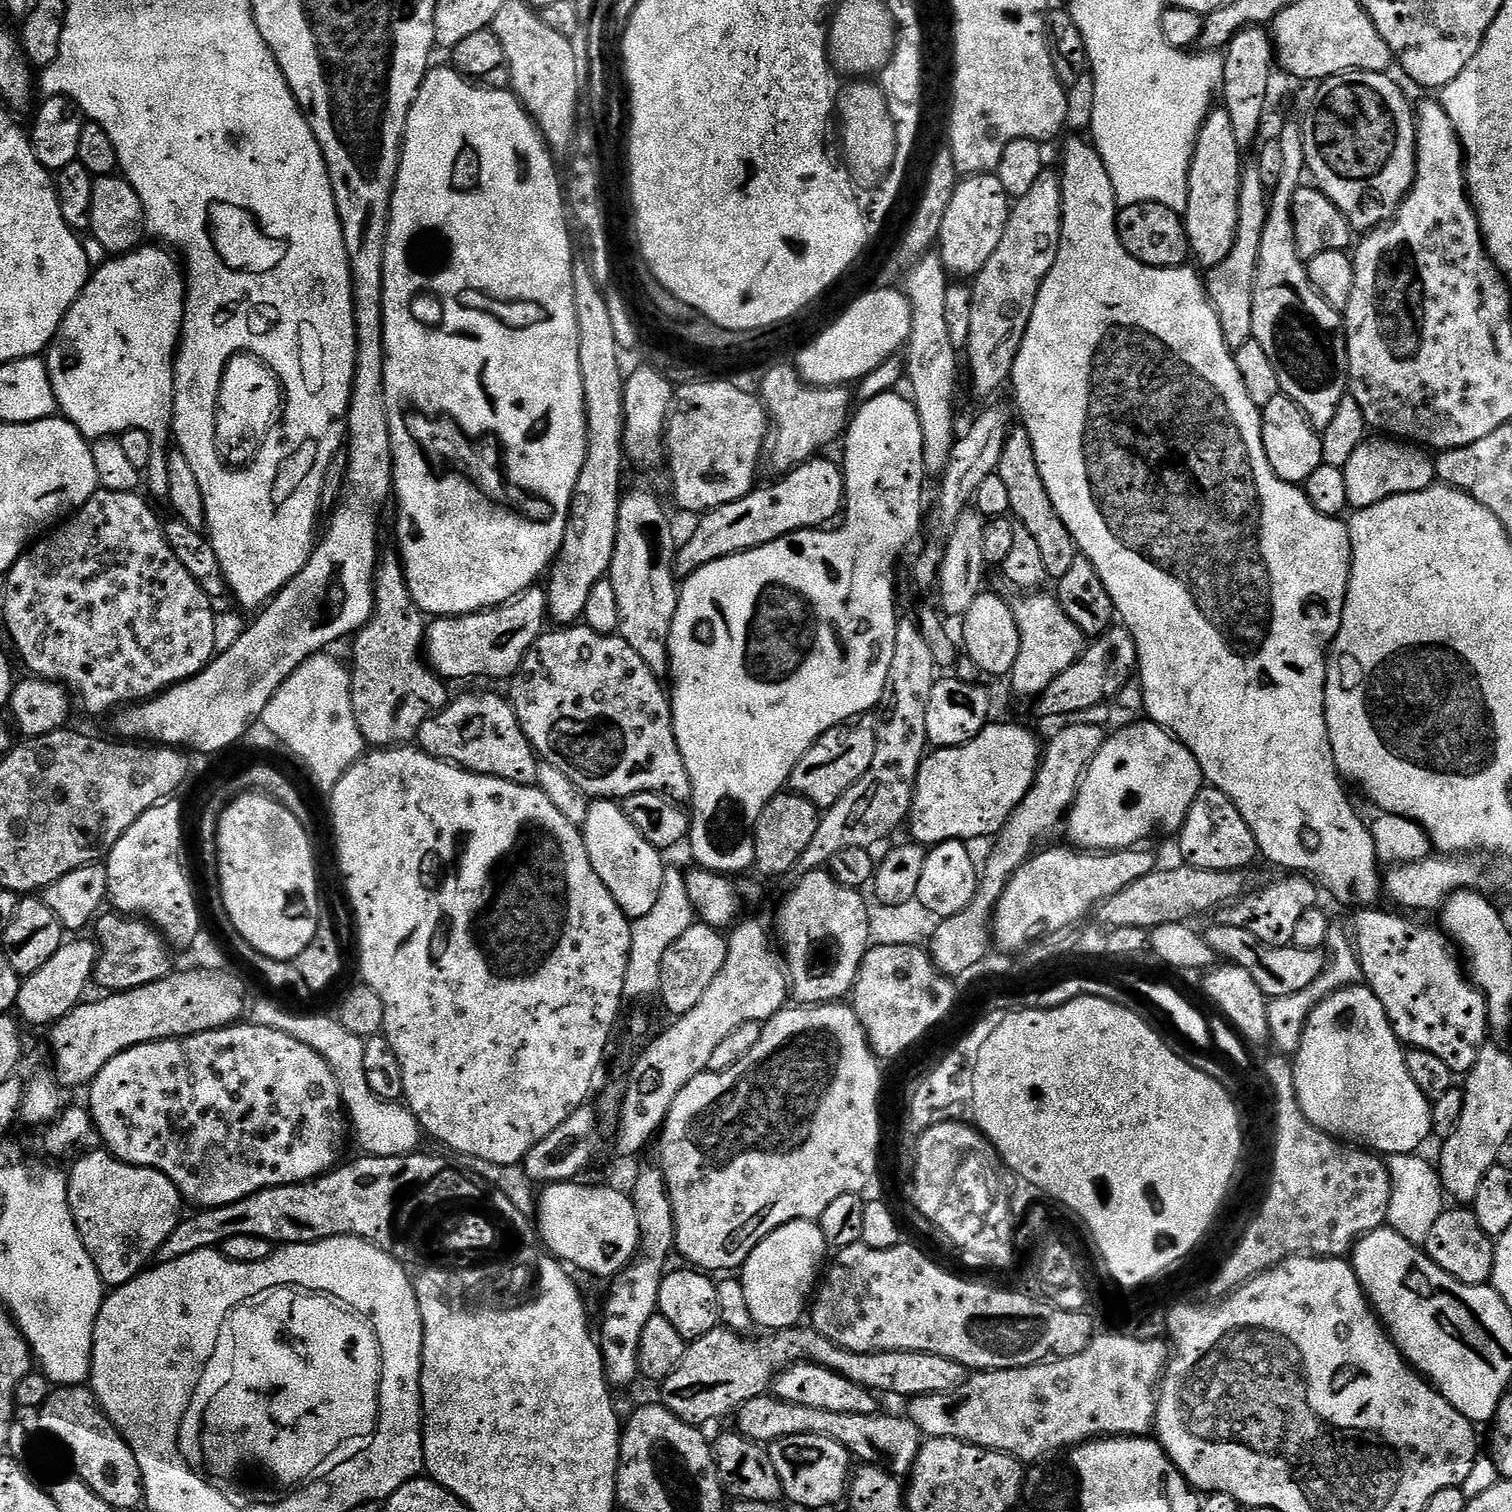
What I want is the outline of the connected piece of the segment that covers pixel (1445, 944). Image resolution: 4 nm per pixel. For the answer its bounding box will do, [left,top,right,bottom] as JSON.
[1354,906,1490,1074]

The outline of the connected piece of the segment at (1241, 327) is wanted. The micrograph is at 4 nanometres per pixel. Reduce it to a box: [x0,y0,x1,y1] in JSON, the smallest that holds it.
[1206,162,1270,349]

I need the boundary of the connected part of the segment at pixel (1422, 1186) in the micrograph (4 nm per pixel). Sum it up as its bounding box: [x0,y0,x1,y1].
[1387,1154,1446,1245]

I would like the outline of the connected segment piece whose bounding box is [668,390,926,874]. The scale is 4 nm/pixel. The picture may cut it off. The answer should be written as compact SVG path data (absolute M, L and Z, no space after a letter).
M893 390L886 394L878 394L878 398L870 398L869 400L863 401L863 403L859 405L861 408L858 409L859 407L857 407L854 415L851 417L850 423L846 429L846 435L842 440L842 445L844 444L844 460L842 459L842 467L844 469L844 499L846 501L846 507L842 512L842 521L844 520L844 525L842 525L841 528L833 527L831 530L805 530L803 532L792 532L789 536L778 538L766 546L758 546L749 552L739 552L733 556L722 558L718 562L710 562L706 566L702 566L702 570L698 570L693 576L687 577L687 579L683 581L682 587L679 589L676 597L676 613L674 614L674 622L672 623L672 633L668 636L670 681L672 680L672 688L670 684L672 725L674 726L674 734L676 735L676 741L678 742L678 750L682 754L682 762L686 762L686 774L690 774L692 798L690 801L690 827L688 830L688 840L690 841L690 845L692 844L692 856L696 859L693 861L701 868L708 868L711 872L723 872L725 874L744 872L747 868L751 869L756 863L756 855L754 854L754 834L752 833L752 829L756 827L758 814L762 814L766 802L770 802L779 794L779 792L785 791L786 785L792 779L794 766L798 766L798 762L802 762L806 750L810 750L810 746L814 746L814 742L818 742L818 738L822 738L822 734L826 734L826 730L836 728L840 724L849 723L865 714L871 713L873 709L879 705L880 699L882 698L882 690L886 686L886 674L890 674L890 662L894 658L894 634L896 633L896 622L898 619L898 613L896 613L896 556L903 554L904 547L906 547L919 532L921 535L922 516L920 520L920 503L924 500L924 480L926 481L926 473L924 471L924 443L922 442L922 430L920 429L918 410L912 405L912 401L907 395L899 396L898 393L899 391Z

